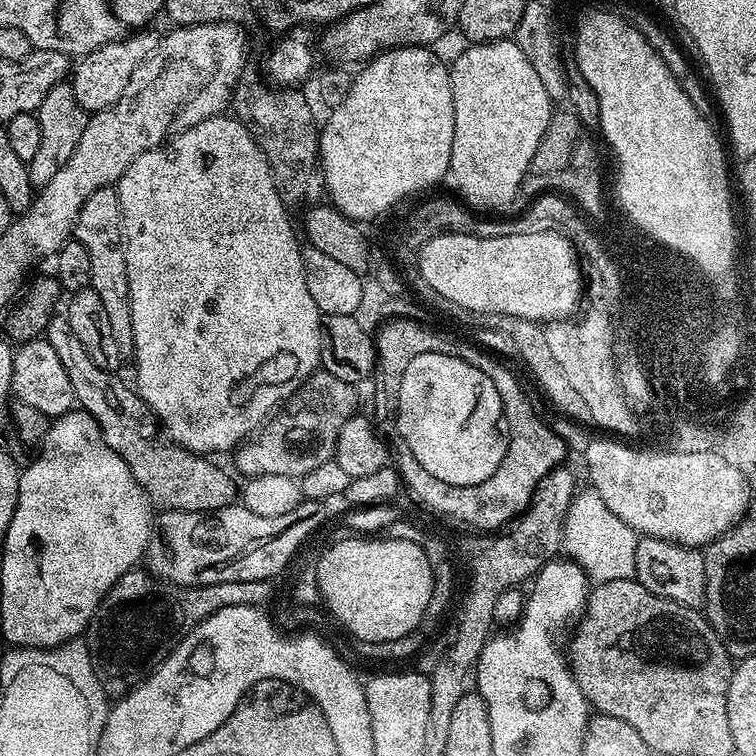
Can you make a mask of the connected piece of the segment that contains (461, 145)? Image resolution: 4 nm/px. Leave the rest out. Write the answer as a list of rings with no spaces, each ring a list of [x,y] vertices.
[[[515,39],[492,40],[488,44],[472,44],[468,49],[457,58],[451,61],[450,71],[452,73],[452,97],[454,98],[454,146],[450,154],[450,181],[457,188],[459,199],[464,204],[471,206],[473,209],[480,208],[496,208],[503,209],[504,205],[512,202],[517,191],[521,189],[521,184],[525,177],[529,175],[532,159],[534,158],[534,150],[538,150],[538,142],[542,142],[542,134],[546,134],[546,126],[550,122],[554,111],[554,101],[546,94],[546,86],[542,86],[538,73],[534,71],[534,66],[530,66],[526,54],[522,54],[522,50],[518,50]]]

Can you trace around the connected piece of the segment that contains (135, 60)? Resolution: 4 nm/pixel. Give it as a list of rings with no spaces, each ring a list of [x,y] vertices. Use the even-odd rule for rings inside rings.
[[[136,30],[131,34],[125,34],[119,40],[110,42],[75,61],[70,72],[70,83],[74,90],[74,98],[78,98],[85,112],[101,112],[106,110],[106,106],[122,98],[122,90],[126,90],[130,74],[134,74],[136,67],[160,45],[161,33],[152,31]]]

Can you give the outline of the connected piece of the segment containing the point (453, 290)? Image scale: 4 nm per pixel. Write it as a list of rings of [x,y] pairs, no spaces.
[[[516,230],[514,234],[492,237],[441,232],[421,245],[419,264],[420,280],[437,292],[441,301],[458,303],[466,312],[492,312],[535,322],[559,322],[564,317],[571,317],[577,311],[575,308],[582,304],[582,260],[573,241],[560,230]]]

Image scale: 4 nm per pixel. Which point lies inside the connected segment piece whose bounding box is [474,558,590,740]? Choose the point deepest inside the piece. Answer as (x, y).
(528, 655)

